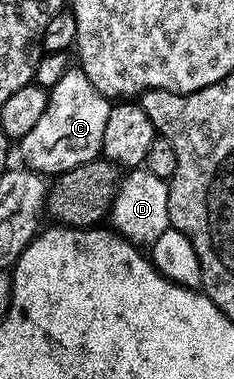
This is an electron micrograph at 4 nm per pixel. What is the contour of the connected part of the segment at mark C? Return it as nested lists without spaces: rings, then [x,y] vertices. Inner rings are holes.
[[[77,64],[70,65],[69,70],[63,74],[63,80],[59,80],[59,84],[55,84],[48,91],[47,112],[43,112],[43,117],[36,122],[35,128],[31,128],[31,132],[27,132],[27,136],[19,140],[22,158],[20,161],[28,169],[42,176],[56,176],[66,174],[79,164],[87,164],[101,154],[103,131],[107,128],[107,116],[111,102],[97,91],[95,84],[91,84],[91,80],[87,80],[87,76]]]

